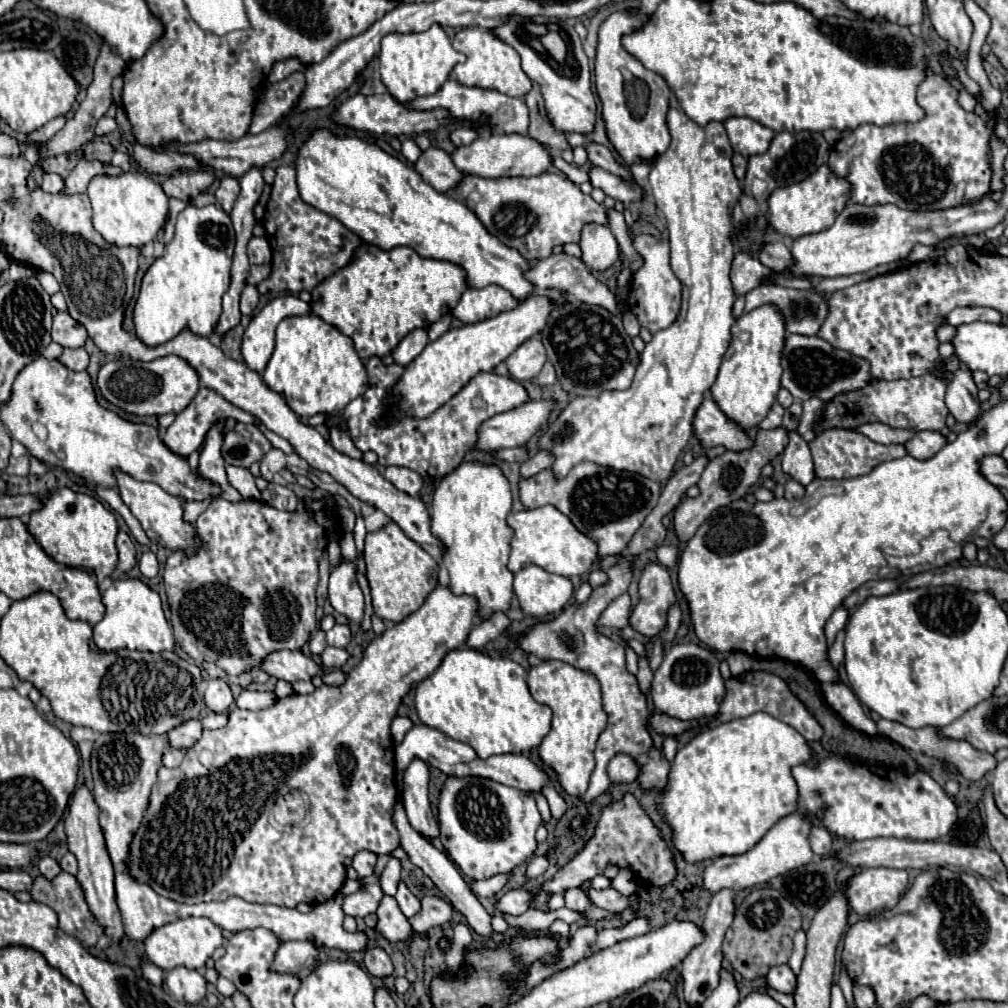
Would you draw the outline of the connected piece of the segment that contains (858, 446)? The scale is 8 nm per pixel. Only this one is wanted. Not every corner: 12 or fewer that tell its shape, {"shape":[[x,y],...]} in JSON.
{"shape":[[846,429],[810,443],[820,479],[866,475],[906,455]]}

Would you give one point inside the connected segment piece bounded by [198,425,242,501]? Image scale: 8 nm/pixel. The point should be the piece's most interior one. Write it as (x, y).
(211, 468)

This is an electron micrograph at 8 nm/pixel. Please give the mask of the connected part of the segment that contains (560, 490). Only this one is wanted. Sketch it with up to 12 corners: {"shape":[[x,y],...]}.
{"shape":[[592,463],[520,479],[526,509],[554,505],[598,545],[628,547],[660,483]]}

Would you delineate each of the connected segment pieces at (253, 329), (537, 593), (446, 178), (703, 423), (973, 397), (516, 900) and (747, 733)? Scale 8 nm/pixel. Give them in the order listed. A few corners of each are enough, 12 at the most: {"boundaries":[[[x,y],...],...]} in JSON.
{"boundaries":[[[298,297],[272,299],[252,317],[242,339],[242,359],[264,371],[274,351],[278,323],[306,315]],[[530,565],[514,575],[526,615],[564,609],[570,579]],[[430,147],[416,171],[440,193],[464,179],[450,155]],[[712,397],[694,417],[694,433],[706,449],[722,445],[746,451],[754,439]],[[968,369],[950,375],[946,407],[958,423],[974,425],[982,407]],[[506,891],[496,899],[496,911],[522,915],[530,909],[532,893]],[[768,713],[678,749],[660,813],[690,865],[796,811],[812,753]]]}

